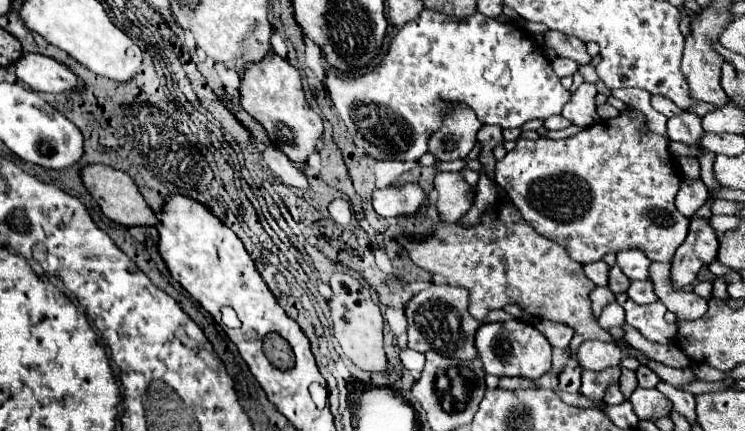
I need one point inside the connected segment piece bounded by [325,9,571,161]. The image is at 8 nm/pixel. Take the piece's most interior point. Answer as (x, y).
(436, 62)

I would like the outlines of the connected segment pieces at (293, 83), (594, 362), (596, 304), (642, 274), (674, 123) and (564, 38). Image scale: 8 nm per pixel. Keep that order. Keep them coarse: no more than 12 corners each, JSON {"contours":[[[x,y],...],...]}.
{"contours":[[[269,55],[243,71],[243,109],[295,165],[323,121],[299,71]],[[583,341],[579,363],[583,369],[617,367],[621,349],[615,343]],[[595,287],[589,293],[595,317],[603,307],[615,303],[615,295],[607,287]],[[641,249],[617,253],[631,281],[649,279],[651,261]],[[685,111],[667,121],[667,135],[689,147],[703,137],[701,117]],[[557,31],[545,33],[545,43],[567,57],[585,65],[591,57],[585,43]]]}

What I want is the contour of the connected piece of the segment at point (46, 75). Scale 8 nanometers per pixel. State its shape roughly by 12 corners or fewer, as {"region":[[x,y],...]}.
{"region":[[23,53],[15,75],[33,91],[81,87],[51,57]]}

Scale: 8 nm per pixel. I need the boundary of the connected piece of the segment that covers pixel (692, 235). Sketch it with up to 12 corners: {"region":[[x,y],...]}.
{"region":[[691,219],[689,235],[671,261],[675,289],[691,285],[715,261],[717,233]]}

